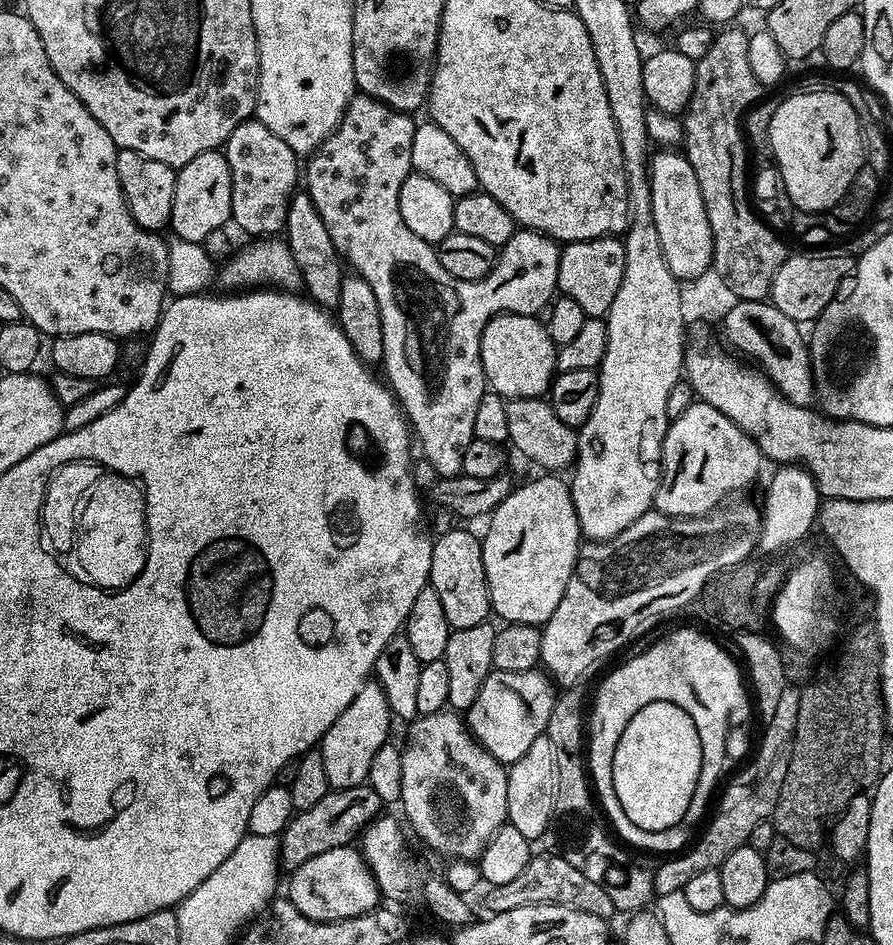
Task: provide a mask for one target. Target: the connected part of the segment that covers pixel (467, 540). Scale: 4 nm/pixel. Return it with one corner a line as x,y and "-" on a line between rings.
452,528
440,537
437,535
432,542
428,582
442,602
449,629
478,626
489,619
492,603
486,582
484,546
479,535
464,528

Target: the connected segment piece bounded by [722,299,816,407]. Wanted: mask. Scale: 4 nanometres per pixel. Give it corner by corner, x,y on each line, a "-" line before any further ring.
740,300
737,301
737,304
734,305
732,310
723,317
722,324
724,324
724,330
726,332
727,338
738,348
741,348
741,350
748,356
752,356
754,358
758,358
759,361
757,363
761,366
761,369
763,370
765,376
772,382
773,385
779,391
785,398
787,398
788,401
791,402
791,404
798,405
800,407
811,407
815,403
815,380
813,378
813,372
812,372
812,360
811,360
811,351
804,333
804,336
800,330
801,325
797,323
797,321
792,320
788,317
786,317
786,314
782,312
782,310
778,310
777,307
774,307
770,302
759,300

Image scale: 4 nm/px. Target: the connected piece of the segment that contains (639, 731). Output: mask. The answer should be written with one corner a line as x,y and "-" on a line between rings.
665,700
650,702
630,718
626,730
622,730
622,738
618,738
618,746
614,750
614,794
618,794
618,802
622,802
622,810
626,810
626,818
630,818
634,826
647,832
676,828
679,820
683,821
688,815
701,770
702,742
698,738
694,718
690,718
686,710

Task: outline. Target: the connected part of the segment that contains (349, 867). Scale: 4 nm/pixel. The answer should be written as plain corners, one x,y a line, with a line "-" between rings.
352,846
326,850
326,854
310,858
310,862
302,862
291,876
286,898
311,920
354,918
373,911
382,900
374,874
364,860
364,853

